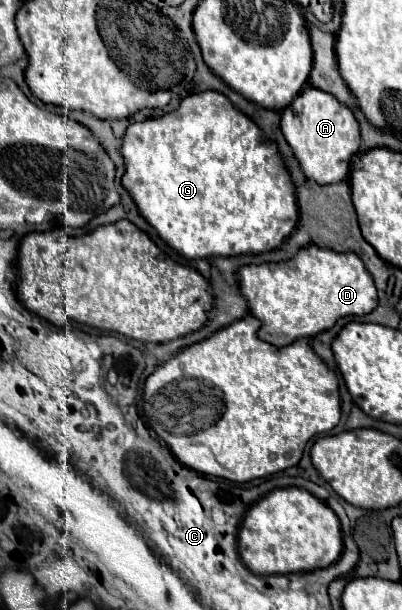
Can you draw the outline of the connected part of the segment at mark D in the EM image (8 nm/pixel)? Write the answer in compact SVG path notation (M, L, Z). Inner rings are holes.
M315 244L299 248L297 256L281 262L263 262L241 266L237 270L237 282L243 298L249 304L249 312L261 320L259 338L273 346L287 346L297 338L309 338L323 330L329 330L341 316L363 316L377 306L377 288L373 278L365 270L363 262L355 252L333 252L317 248Z

